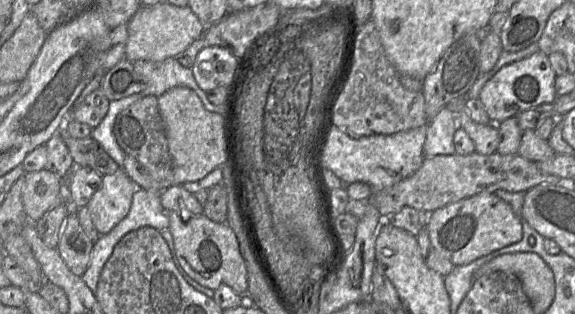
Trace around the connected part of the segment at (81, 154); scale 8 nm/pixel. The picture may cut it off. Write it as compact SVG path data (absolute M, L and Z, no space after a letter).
M63 128L59 134L61 134L75 166L90 167L102 176L112 174L121 168L92 137L73 138L63 131Z

